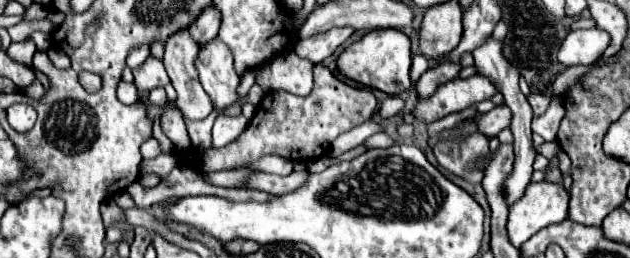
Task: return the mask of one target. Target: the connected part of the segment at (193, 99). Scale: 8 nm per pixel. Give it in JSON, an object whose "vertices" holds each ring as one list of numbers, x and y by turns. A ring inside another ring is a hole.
{"vertices":[[181,29,165,41,163,65,177,91,175,103,189,119,205,119,213,111,213,101,209,99,209,95,205,95,193,67,197,51,199,45,193,43,189,29]]}

